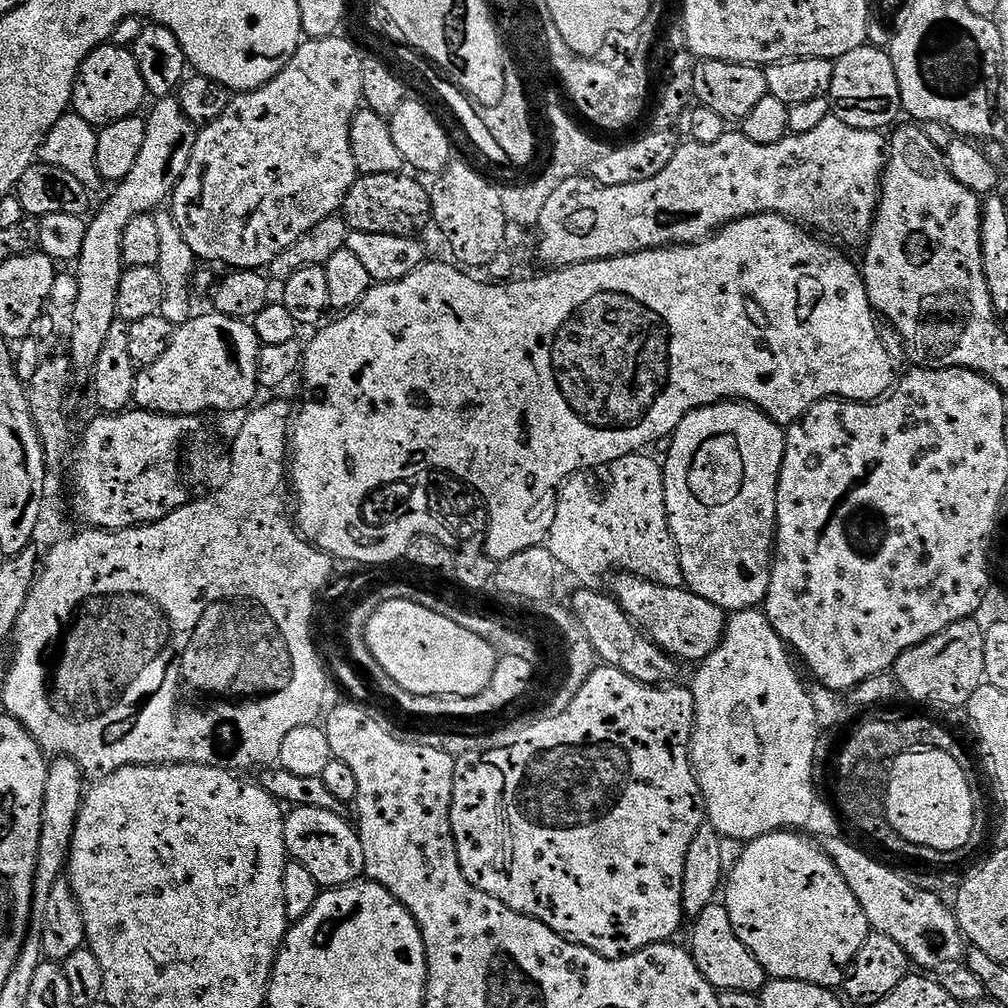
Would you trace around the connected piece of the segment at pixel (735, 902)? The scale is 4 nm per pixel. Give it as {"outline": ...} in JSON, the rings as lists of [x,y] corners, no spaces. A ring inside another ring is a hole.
{"outline":[[[781,830],[766,834],[757,840],[747,841],[743,845],[744,853],[737,858],[733,868],[731,865],[730,871],[727,873],[726,883],[722,888],[722,903],[730,914],[730,926],[734,926],[734,934],[742,942],[742,946],[746,946],[746,950],[750,950],[750,954],[754,954],[754,958],[758,958],[758,962],[771,979],[810,982],[814,986],[836,990],[843,985],[846,979],[846,969],[856,959],[858,950],[862,950],[862,942],[866,942],[870,931],[868,919],[862,906],[858,906],[858,898],[854,898],[850,886],[846,886],[846,878],[842,878],[842,874],[838,874],[838,866],[834,866],[834,862],[824,852],[823,847],[817,841],[815,844],[810,837],[800,835],[804,834],[796,830]]]}

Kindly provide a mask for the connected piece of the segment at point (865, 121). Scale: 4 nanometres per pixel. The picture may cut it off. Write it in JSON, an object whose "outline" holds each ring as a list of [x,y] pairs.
{"outline":[[[855,48],[835,61],[832,81],[826,93],[830,101],[831,115],[862,130],[884,130],[898,112],[898,93],[896,90],[896,71],[891,55],[880,48]]]}

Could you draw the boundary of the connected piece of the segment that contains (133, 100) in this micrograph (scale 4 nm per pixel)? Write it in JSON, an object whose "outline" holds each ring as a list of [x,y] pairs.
{"outline":[[[105,42],[94,49],[81,62],[76,81],[72,83],[71,111],[94,126],[112,124],[126,116],[137,115],[148,96],[148,88],[142,82],[142,74],[138,74],[138,62],[132,51],[112,43]]]}

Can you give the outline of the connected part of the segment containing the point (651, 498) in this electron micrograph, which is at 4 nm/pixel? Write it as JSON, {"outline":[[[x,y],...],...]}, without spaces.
{"outline":[[[648,454],[621,456],[611,465],[612,485],[609,486],[608,493],[604,497],[592,493],[587,475],[584,474],[570,476],[559,485],[546,547],[552,552],[556,562],[563,564],[576,575],[581,585],[591,585],[594,582],[591,580],[596,580],[599,576],[607,577],[613,570],[623,570],[634,576],[640,576],[643,580],[665,584],[667,588],[685,587],[676,539],[672,537],[668,525],[664,470],[657,461],[655,464],[650,457],[644,455]]]}

